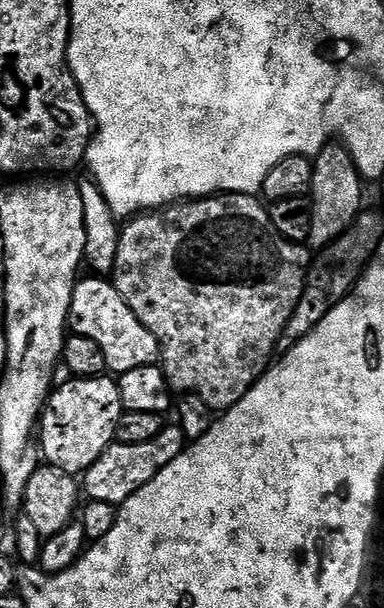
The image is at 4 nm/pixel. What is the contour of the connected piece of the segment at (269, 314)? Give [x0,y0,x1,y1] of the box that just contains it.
[111,194,311,414]

